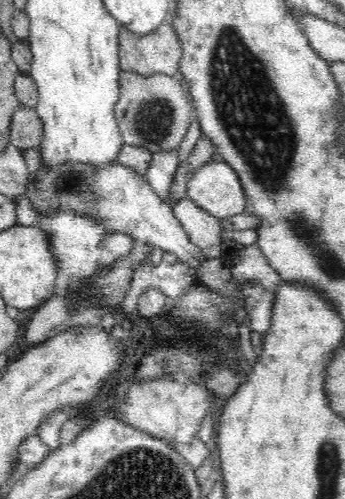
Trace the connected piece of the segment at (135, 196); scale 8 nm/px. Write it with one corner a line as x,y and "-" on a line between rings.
118,161
105,163
103,166
83,163
65,163
47,168
41,166
37,175
29,175
29,184
24,193
29,197
32,206
37,208
39,215
52,215
59,209
71,209
85,217
101,219
111,233
129,234
144,244
175,254
179,265
197,270
208,260
199,246
191,241
191,237
174,215
172,207
155,194
145,176
139,176
132,168
123,166

